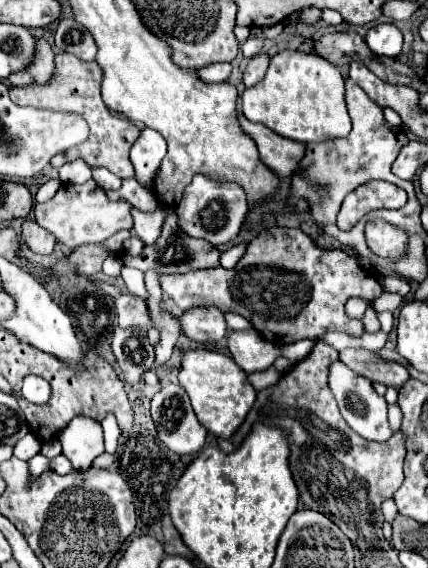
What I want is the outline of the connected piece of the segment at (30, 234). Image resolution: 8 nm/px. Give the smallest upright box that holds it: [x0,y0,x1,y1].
[21,219,55,255]

